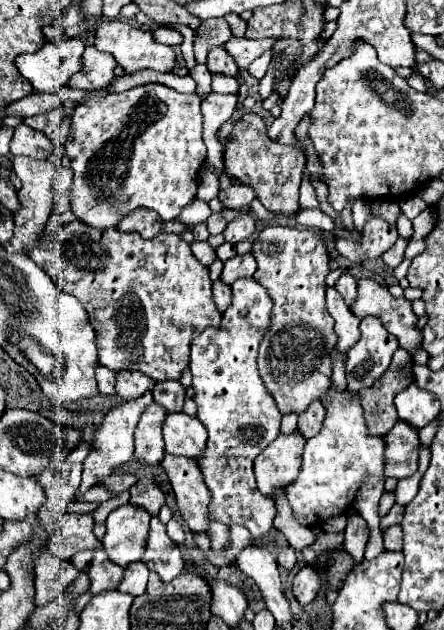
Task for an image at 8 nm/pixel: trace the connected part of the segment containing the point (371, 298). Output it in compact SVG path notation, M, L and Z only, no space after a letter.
M358 280L358 300L352 308L358 318L376 316L382 320L384 328L394 334L400 342L400 348L414 352L422 334L416 330L416 314L412 312L412 304L406 298L394 298L388 288L376 284L374 280Z

